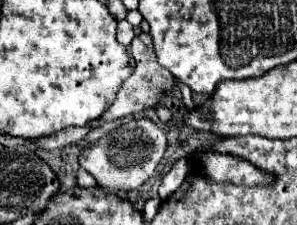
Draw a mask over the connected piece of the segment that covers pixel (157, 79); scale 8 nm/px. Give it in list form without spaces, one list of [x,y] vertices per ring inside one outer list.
[[[144,32],[138,34],[138,36],[132,40],[132,44],[130,44],[130,52],[132,52],[134,62],[136,62],[134,74],[124,82],[124,86],[120,88],[120,94],[118,94],[116,102],[100,116],[100,120],[90,122],[90,128],[98,128],[98,126],[102,126],[104,122],[112,122],[112,120],[116,120],[116,118],[124,118],[124,116],[130,116],[130,114],[144,112],[144,110],[156,106],[166,94],[172,92],[172,88],[174,88],[174,76],[158,64],[150,34],[144,34]]]

